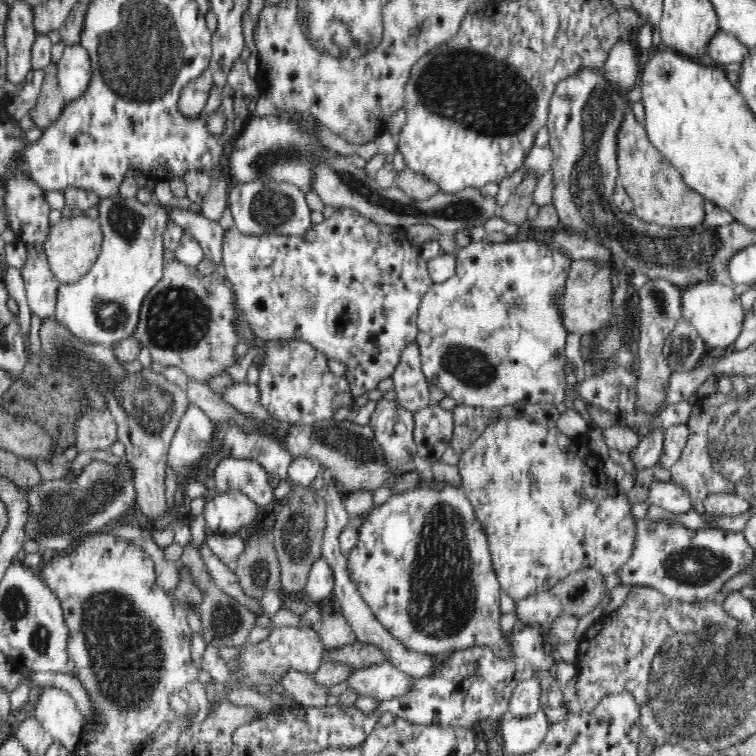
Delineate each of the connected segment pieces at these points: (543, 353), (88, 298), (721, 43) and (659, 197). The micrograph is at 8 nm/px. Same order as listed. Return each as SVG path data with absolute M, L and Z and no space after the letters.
M533 236L527 239L516 241L510 239L505 242L489 242L484 237L478 242L471 242L468 246L458 248L455 252L456 274L447 282L433 284L433 286L424 294L417 315L417 338L415 341L420 348L420 364L422 372L430 383L436 384L441 390L444 390L445 396L455 400L456 405L467 405L480 407L483 410L509 410L524 402L536 405L543 402L550 402L558 405L563 402L566 395L566 338L569 333L563 326L562 314L559 310L559 299L563 296L563 288L566 287L568 275L570 273L571 258L566 252L558 249L554 245L544 244L541 239Z
M118 194L100 199L97 205L98 219L103 232L99 255L92 265L92 269L79 282L60 283L55 306L55 318L61 326L66 326L69 332L80 342L93 346L114 348L120 340L135 334L142 304L148 293L162 280L164 264L162 254L165 249L163 247L163 234L171 220L166 206L161 205L158 201L150 201L144 204L138 201L136 197L123 198Z
M720 30L708 44L705 61L717 66L741 63L749 49L736 37Z
M632 111L624 115L617 130L616 154L618 183L632 199L632 214L638 219L679 229L704 223L706 199L684 182L678 170L650 142L645 124L641 124Z

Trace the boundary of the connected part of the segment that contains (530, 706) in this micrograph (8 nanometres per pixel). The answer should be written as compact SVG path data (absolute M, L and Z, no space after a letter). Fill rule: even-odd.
M538 678L516 685L511 694L508 714L514 717L525 717L540 711L543 686L545 686L544 683Z

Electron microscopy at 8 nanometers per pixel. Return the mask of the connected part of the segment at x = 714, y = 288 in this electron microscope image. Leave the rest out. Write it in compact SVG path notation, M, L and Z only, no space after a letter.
M719 280L714 283L700 282L682 291L683 320L694 327L706 348L716 351L729 350L742 333L745 313L741 300L728 286Z

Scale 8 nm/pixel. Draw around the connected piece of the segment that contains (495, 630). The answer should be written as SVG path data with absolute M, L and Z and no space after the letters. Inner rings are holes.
M430 472L423 473L421 480L423 481L413 489L394 493L385 503L377 507L373 506L368 513L364 514L363 523L359 528L357 543L348 553L347 569L350 578L356 585L356 588L358 588L366 604L375 614L378 622L381 622L382 626L406 648L422 654L447 655L452 651L461 652L461 650L472 646L489 646L498 658L509 659L513 655L513 652L506 637L506 632L502 632L499 627L500 616L502 616L502 612L500 611L500 583L494 572L486 533L480 521L476 519L474 507L466 494L463 493L461 487L437 482Z

